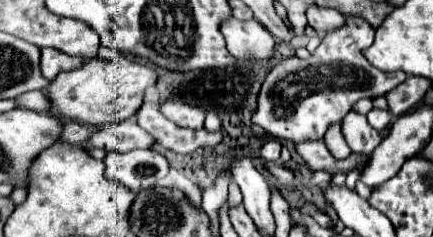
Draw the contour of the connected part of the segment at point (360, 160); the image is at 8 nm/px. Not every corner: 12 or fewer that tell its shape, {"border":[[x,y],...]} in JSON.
{"border":[[324,141],[298,143],[296,151],[312,169],[332,175],[362,171],[370,155],[336,159]]}

